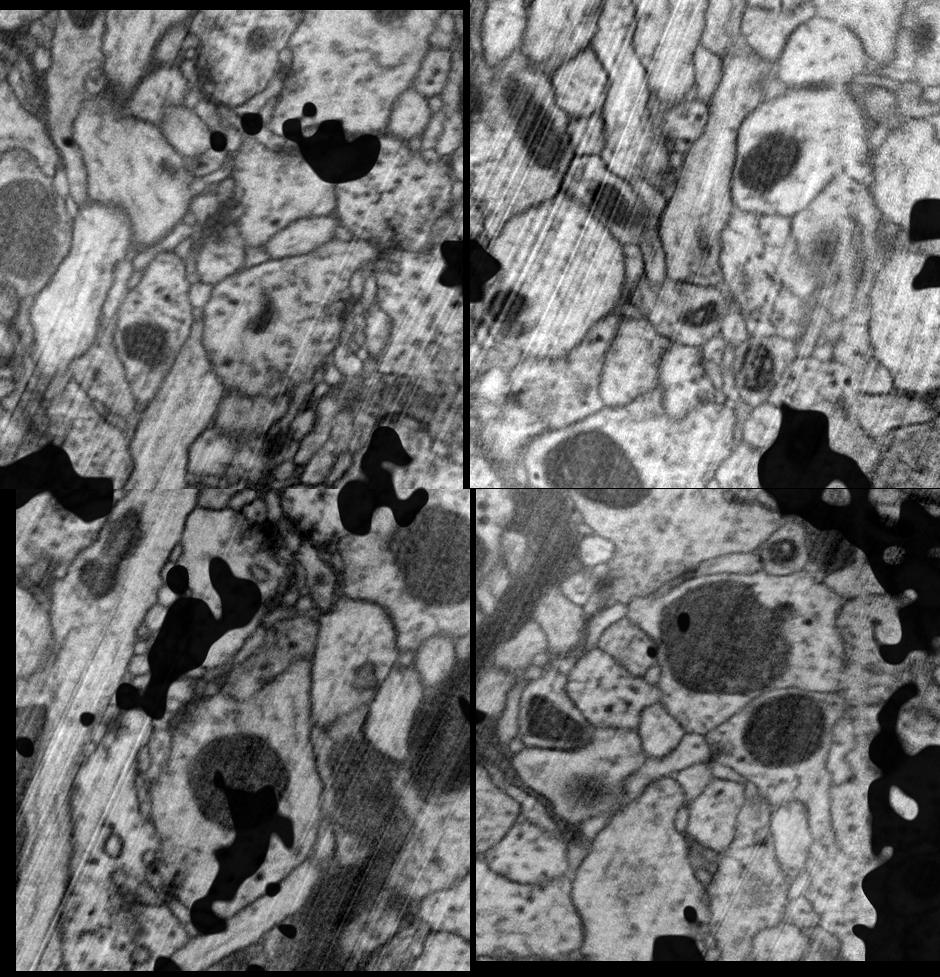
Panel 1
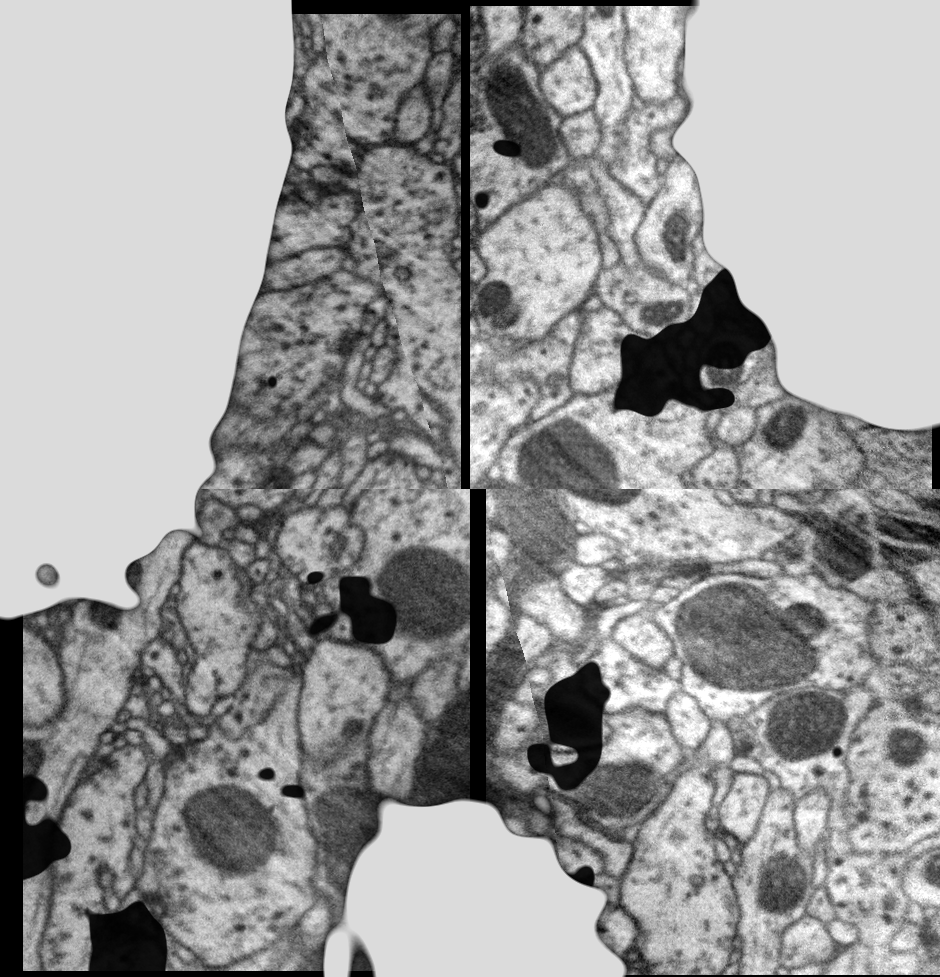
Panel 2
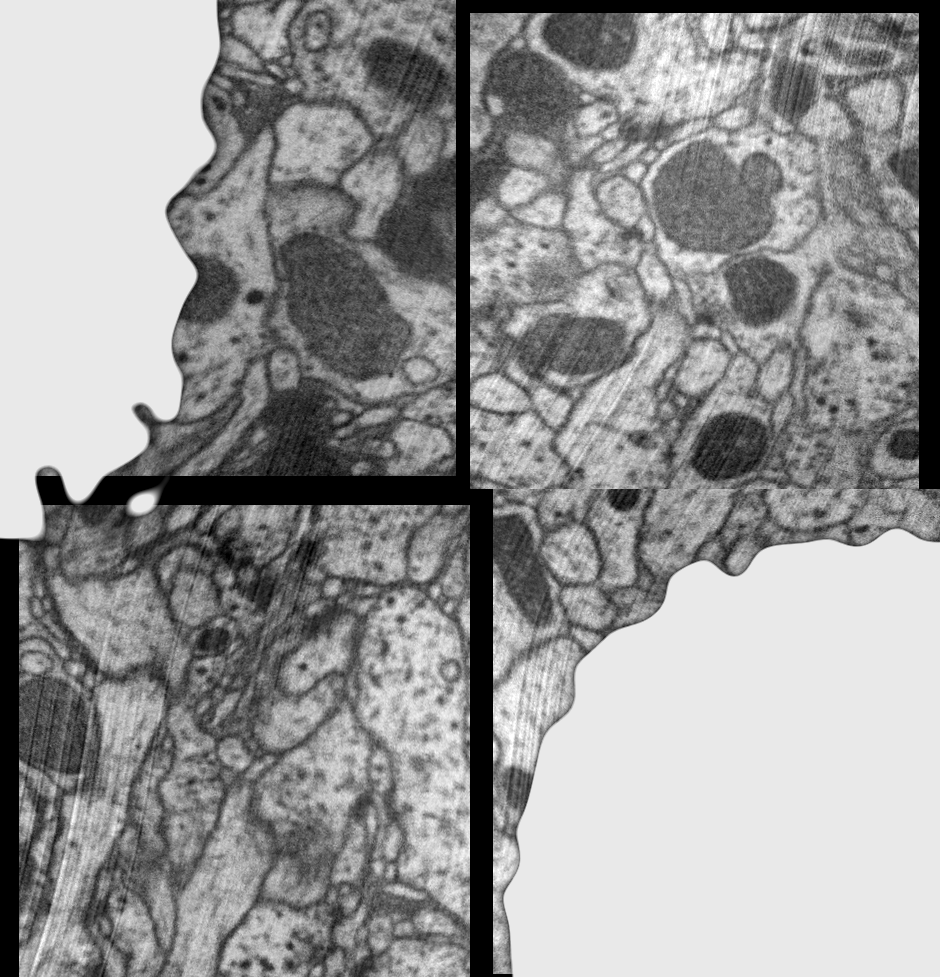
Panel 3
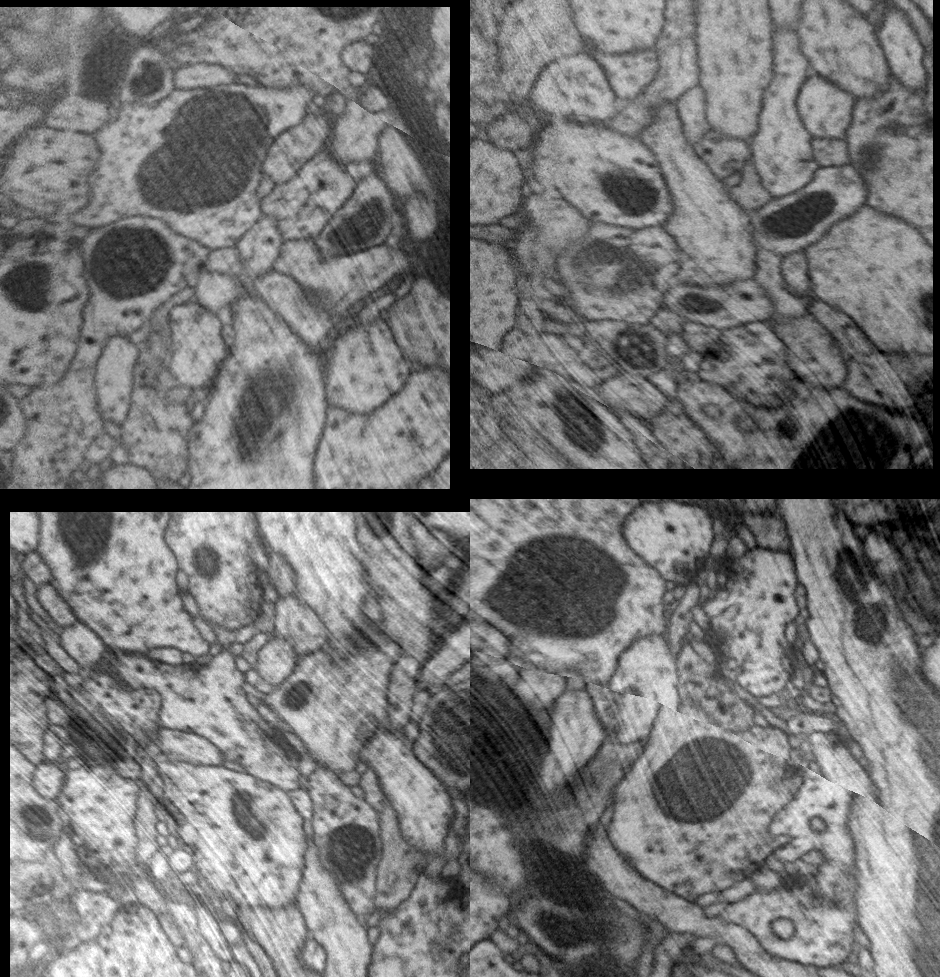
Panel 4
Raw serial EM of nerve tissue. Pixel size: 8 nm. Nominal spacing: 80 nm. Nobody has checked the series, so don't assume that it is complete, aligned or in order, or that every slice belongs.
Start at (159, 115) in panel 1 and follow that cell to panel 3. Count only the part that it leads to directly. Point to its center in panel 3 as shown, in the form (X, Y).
(179, 557)

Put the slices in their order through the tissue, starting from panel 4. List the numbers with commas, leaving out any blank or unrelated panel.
4, 1, 2, 3

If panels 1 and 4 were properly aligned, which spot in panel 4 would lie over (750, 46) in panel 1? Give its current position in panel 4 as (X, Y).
(648, 83)

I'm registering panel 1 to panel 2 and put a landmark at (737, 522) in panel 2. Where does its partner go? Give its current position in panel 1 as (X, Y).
(733, 520)

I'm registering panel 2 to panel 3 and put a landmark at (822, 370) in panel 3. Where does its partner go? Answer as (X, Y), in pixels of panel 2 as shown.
(861, 792)

